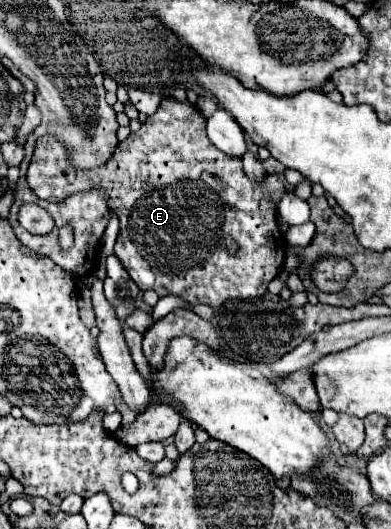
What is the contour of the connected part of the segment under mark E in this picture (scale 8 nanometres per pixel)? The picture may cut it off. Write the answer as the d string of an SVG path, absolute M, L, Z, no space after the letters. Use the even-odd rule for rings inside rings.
M162 99L158 111L148 117L140 131L118 143L112 159L96 169L74 169L70 151L56 137L44 135L36 141L28 171L30 189L46 201L64 201L76 191L86 189L100 189L104 193L110 211L118 215L120 221L114 255L142 291L146 291L148 281L152 281L152 289L160 297L180 295L192 305L204 303L220 307L228 299L252 299L264 295L268 283L284 268L287 245L276 221L276 205L286 193L284 185L276 175L268 175L264 183L252 183L244 175L240 159L228 157L210 143L204 115L188 101L180 103ZM228 235L240 245L236 255L228 255L226 251L224 239Z

